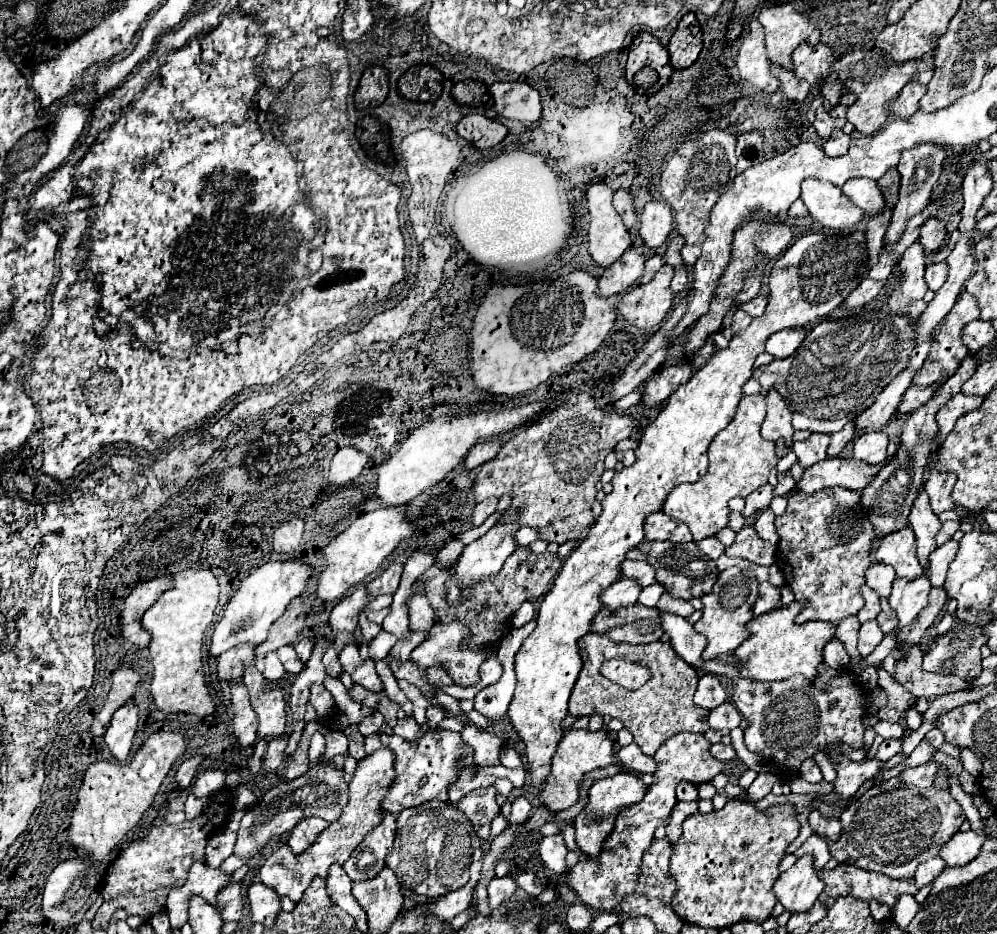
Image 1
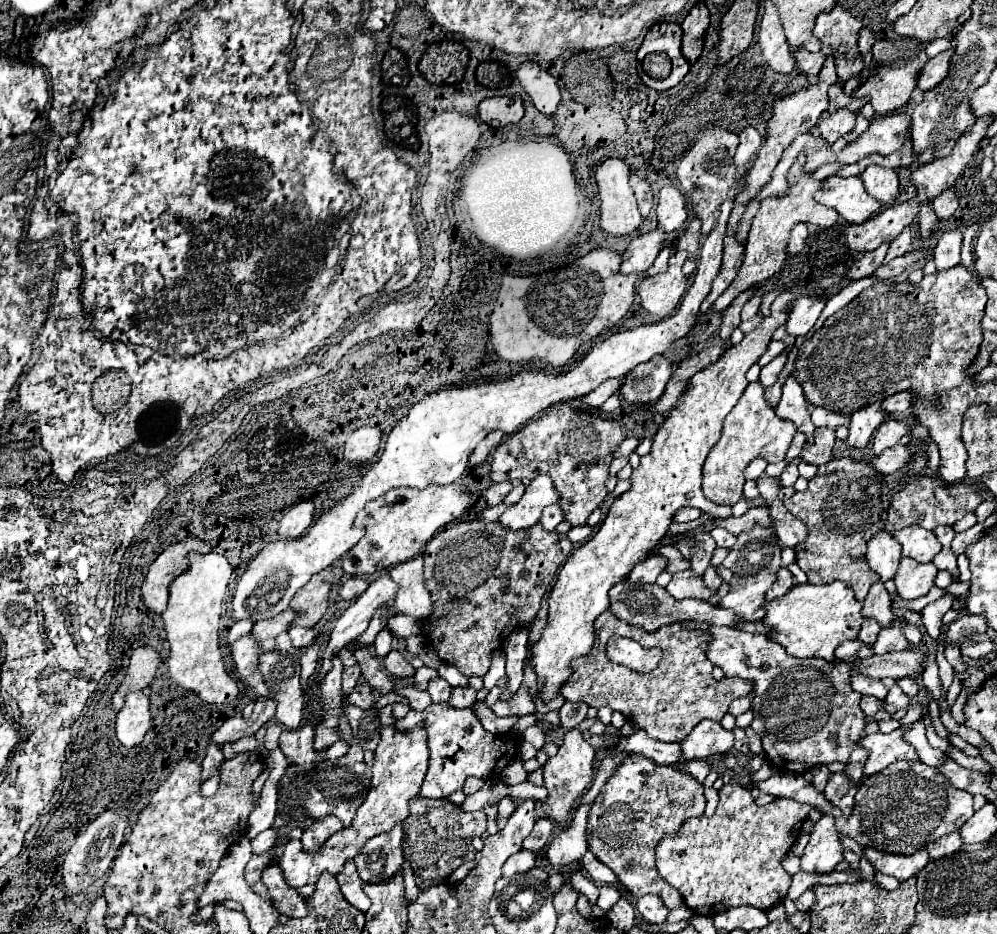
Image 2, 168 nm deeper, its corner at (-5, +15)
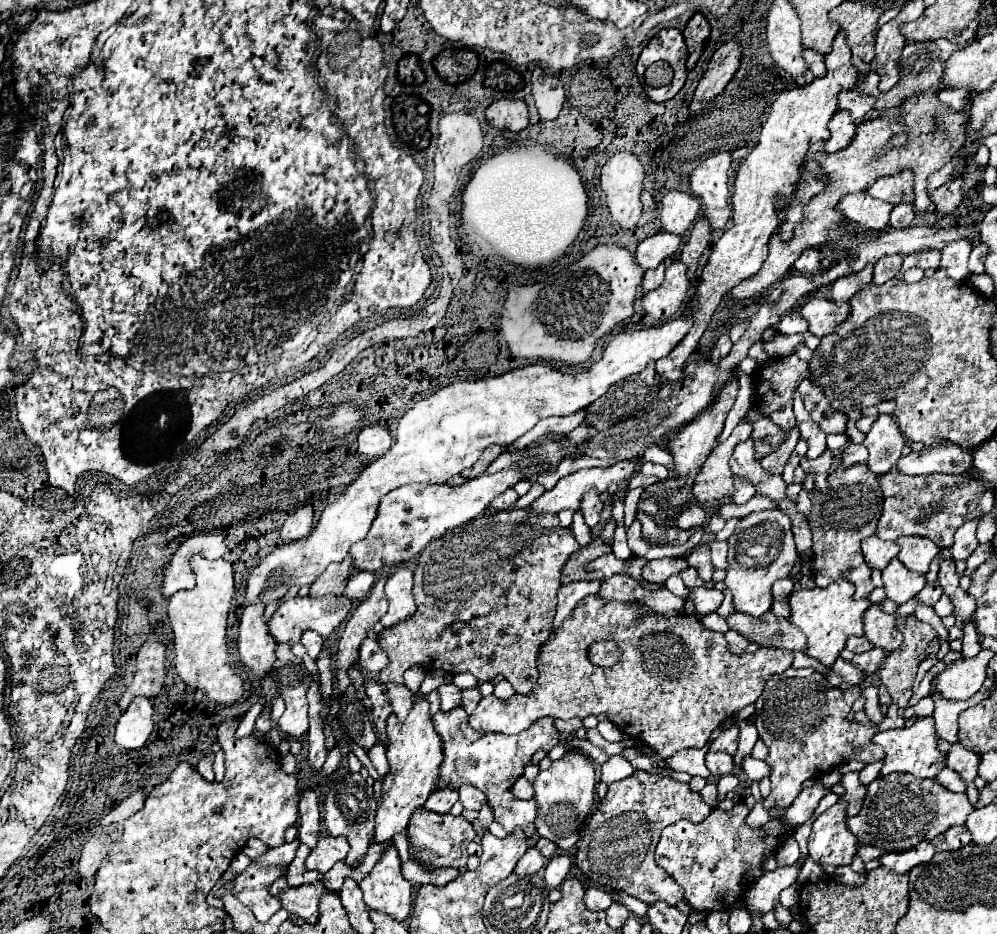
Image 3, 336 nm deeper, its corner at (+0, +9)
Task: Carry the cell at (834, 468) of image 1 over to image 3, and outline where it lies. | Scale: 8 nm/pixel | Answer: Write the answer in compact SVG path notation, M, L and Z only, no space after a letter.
M935 443L925 447L921 453L909 453L899 457L897 469L903 475L927 475L927 473L949 473L959 475L971 467L973 453L961 451L951 443Z

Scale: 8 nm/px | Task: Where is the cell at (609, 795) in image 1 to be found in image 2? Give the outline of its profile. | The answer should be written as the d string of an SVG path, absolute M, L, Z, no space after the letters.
M628 755L624 763L616 769L616 773L610 777L610 781L602 787L600 795L596 797L592 805L592 811L588 817L588 849L596 855L598 861L608 865L616 873L620 883L628 889L628 893L634 899L640 899L648 893L656 893L656 895L662 895L664 901L668 901L666 907L676 909L678 905L682 905L682 895L674 887L670 887L656 871L654 851L664 835L676 833L688 817L704 815L704 809L706 809L704 785L698 783L692 775L686 775L670 765L658 765L646 757Z

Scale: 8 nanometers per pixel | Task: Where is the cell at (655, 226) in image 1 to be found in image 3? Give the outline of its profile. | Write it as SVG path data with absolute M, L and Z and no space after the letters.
M669 191L661 201L661 227L673 235L683 235L701 211L697 197L681 191Z

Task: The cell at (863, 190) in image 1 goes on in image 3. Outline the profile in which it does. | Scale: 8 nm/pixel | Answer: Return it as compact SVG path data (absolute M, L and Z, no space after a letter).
M905 171L901 175L895 177L879 177L869 189L867 193L875 199L887 201L891 205L897 203L911 203L913 201L913 193L911 193L911 173Z

